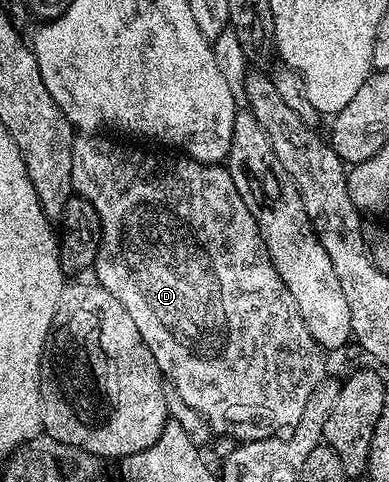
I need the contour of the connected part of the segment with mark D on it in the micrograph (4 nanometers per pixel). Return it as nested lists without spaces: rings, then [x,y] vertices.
[[[80,136],[72,143],[72,189],[79,197],[90,200],[100,217],[100,247],[96,249],[95,281],[115,296],[126,312],[130,312],[134,324],[138,324],[138,332],[142,332],[146,348],[150,348],[161,375],[170,383],[171,389],[173,386],[177,396],[194,413],[201,414],[214,429],[233,430],[241,434],[241,439],[251,440],[267,438],[295,426],[302,416],[302,408],[306,408],[306,400],[310,400],[312,393],[329,373],[328,362],[324,359],[326,351],[318,344],[318,340],[314,340],[314,336],[310,336],[310,328],[306,328],[306,320],[302,320],[302,312],[298,312],[298,303],[294,301],[294,296],[290,296],[290,288],[286,288],[282,276],[278,276],[268,249],[264,247],[264,237],[260,234],[250,208],[246,208],[246,200],[242,200],[238,188],[234,188],[234,180],[227,165],[195,162],[193,158],[176,152],[151,154],[148,150],[123,150],[104,138],[107,137]]]

